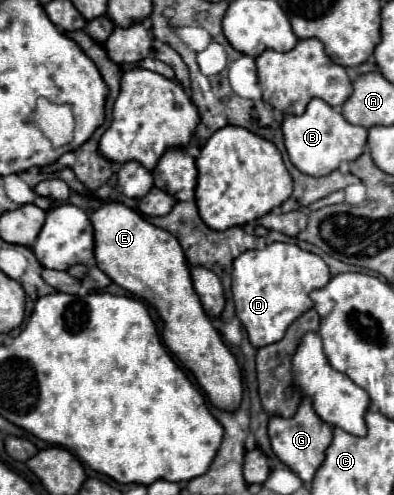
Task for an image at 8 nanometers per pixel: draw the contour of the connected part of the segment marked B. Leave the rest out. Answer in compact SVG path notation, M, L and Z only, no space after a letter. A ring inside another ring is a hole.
M311 99L303 115L287 115L281 129L291 163L301 173L313 177L329 175L329 171L335 171L341 161L355 161L363 153L369 135L365 127L347 123L341 111L327 105L323 99Z

